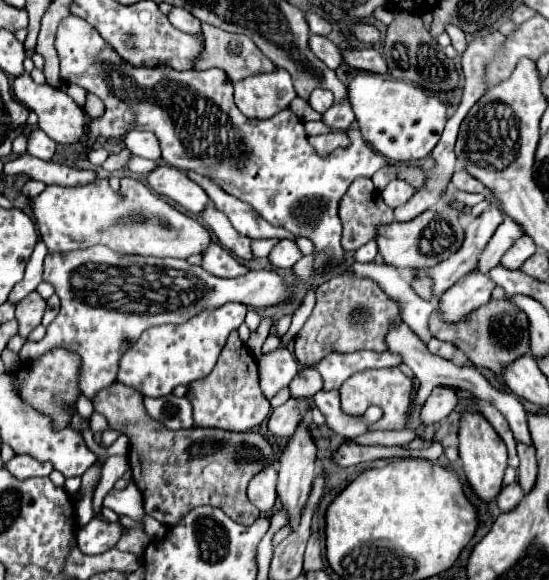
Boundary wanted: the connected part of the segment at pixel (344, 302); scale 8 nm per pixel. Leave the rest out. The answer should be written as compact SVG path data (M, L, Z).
M336 274L326 284L316 288L316 306L294 338L294 356L300 366L314 368L326 354L358 352L358 350L386 350L386 330L392 318L400 318L398 306L382 294L374 282L350 278L350 274Z

